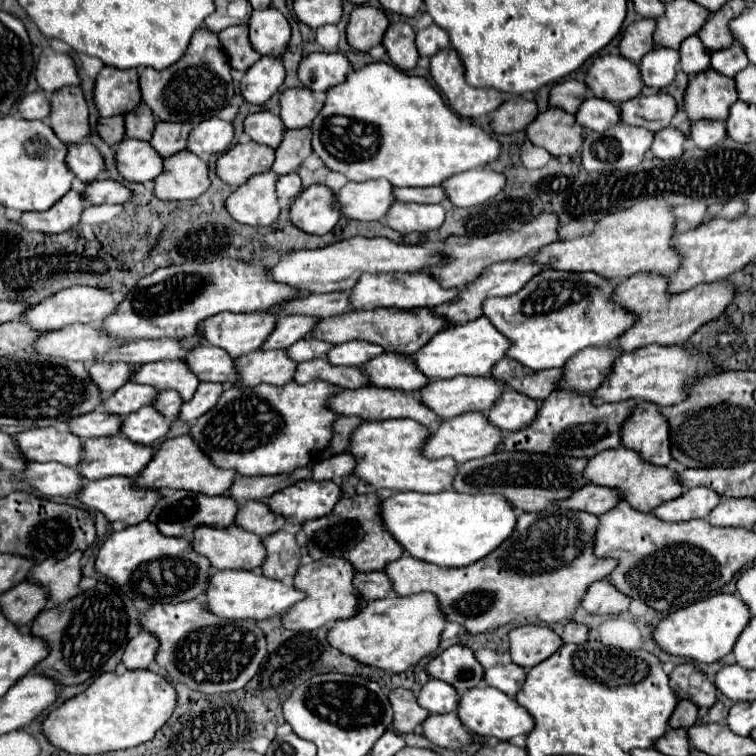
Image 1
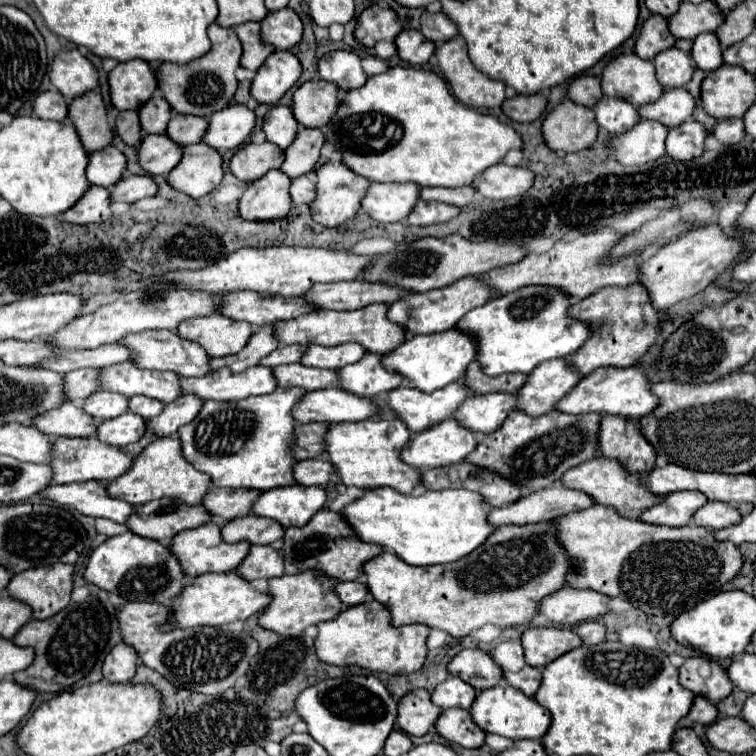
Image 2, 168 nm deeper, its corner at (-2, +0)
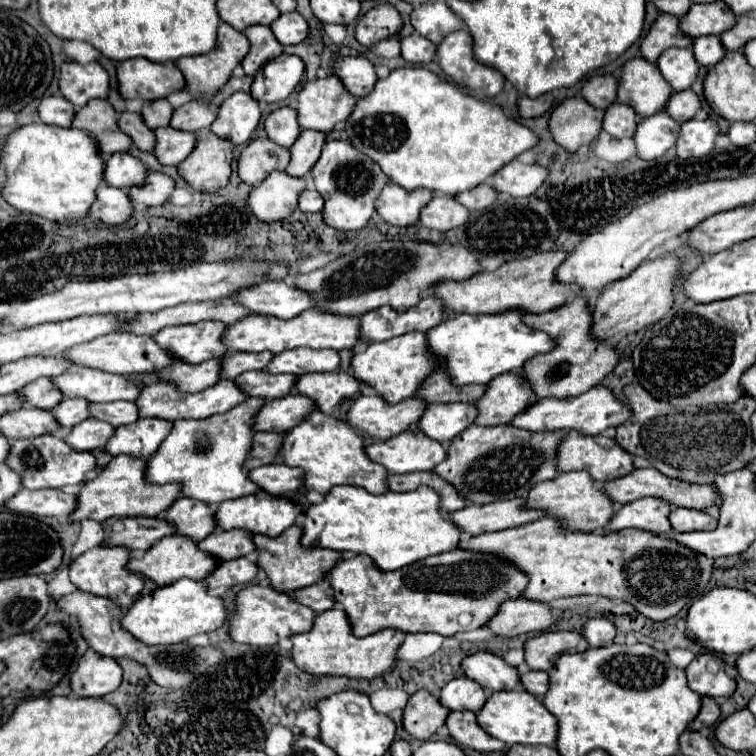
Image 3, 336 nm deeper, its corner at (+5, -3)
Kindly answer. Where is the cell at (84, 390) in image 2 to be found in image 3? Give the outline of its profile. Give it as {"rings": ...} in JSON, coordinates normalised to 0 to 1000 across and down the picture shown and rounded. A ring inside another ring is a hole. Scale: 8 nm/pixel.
{"rings":[[[48,501],[32,509],[24,517],[24,522],[32,528],[34,536],[48,538],[48,541],[61,541],[61,544],[66,544],[66,538],[82,528],[82,522],[69,512],[66,501]]]}

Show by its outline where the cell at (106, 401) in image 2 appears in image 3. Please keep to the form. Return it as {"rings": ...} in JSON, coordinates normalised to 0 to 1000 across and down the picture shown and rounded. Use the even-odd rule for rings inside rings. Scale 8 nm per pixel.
{"rings":[[[82,528],[69,541],[69,549],[82,565],[98,565],[101,560],[116,554],[116,530],[114,528]]]}

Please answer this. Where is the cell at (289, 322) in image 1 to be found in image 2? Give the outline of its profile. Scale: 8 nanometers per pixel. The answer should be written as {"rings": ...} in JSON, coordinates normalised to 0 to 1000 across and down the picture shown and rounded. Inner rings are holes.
{"rings":[[[353,431],[353,434],[343,434],[329,455],[321,460],[321,466],[311,468],[311,471],[298,471],[298,474],[282,474],[279,476],[279,487],[292,487],[292,484],[303,484],[308,492],[321,492],[332,484],[340,484],[351,471],[356,471],[364,460],[369,458],[369,450],[364,444],[364,434]]]}

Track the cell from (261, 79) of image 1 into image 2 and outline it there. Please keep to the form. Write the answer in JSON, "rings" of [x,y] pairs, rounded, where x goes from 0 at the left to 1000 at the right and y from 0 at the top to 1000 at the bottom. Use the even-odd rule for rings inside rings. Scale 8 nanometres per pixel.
{"rings":[[[364,66],[340,93],[332,108],[332,127],[343,138],[366,138],[369,130],[393,108],[398,85],[388,69]]]}

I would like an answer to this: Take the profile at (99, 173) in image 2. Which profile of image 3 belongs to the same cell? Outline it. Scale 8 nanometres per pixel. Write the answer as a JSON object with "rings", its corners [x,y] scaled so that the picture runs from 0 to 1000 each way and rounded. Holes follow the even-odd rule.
{"rings":[[[153,202],[140,213],[140,242],[159,250],[185,247],[196,231],[196,221],[172,202]]]}

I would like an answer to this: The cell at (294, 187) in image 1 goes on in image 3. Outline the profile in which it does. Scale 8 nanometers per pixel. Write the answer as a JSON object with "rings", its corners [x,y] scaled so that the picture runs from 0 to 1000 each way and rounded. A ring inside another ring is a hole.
{"rings":[[[402,253],[397,258],[394,274],[399,279],[405,279],[405,282],[423,282],[426,274],[429,274],[429,263],[426,263],[426,258],[421,253]]]}

